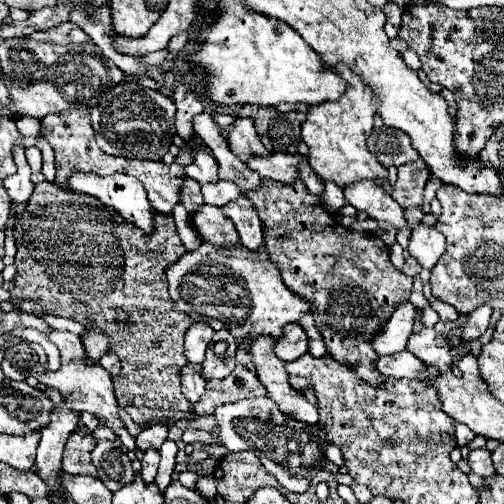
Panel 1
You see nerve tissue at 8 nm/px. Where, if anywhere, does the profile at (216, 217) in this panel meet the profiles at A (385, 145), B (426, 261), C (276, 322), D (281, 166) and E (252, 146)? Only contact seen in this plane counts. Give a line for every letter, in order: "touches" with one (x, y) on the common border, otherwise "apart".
A: apart
B: apart
C: touches (218, 246)
D: apart
E: apart

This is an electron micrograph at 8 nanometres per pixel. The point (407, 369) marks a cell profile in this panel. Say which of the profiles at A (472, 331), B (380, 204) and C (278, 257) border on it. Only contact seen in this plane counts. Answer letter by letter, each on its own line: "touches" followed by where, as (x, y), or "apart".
A: apart
B: apart
C: touches (378, 369)

